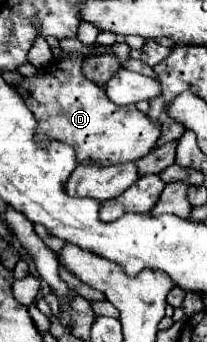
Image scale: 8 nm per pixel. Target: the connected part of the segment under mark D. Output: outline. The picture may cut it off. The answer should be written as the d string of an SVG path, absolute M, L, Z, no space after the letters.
M81 58L55 60L49 64L49 68L41 68L35 78L25 78L17 86L25 104L39 122L39 138L55 138L59 142L71 144L79 162L93 160L97 164L121 164L129 160L135 162L149 154L161 136L159 122L139 112L133 104L113 104L101 86L85 78L81 64Z

